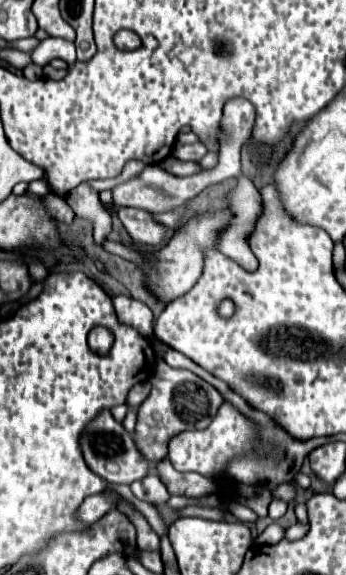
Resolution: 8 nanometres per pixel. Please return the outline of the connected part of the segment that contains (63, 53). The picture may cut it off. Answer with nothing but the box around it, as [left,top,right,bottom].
[31,37,75,65]

